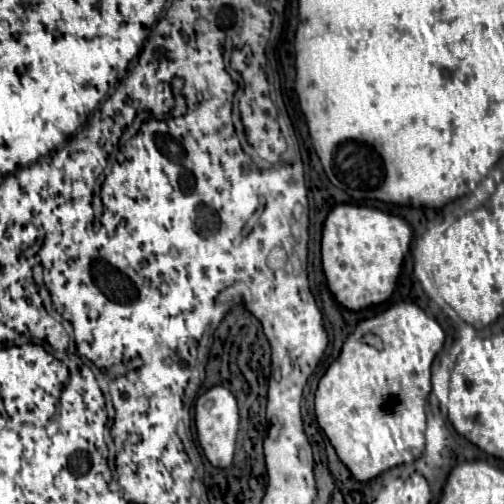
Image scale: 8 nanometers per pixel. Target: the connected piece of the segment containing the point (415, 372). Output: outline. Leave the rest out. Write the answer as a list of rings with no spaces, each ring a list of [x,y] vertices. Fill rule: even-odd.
[[[394,303],[376,317],[356,325],[356,331],[346,339],[338,361],[332,363],[320,379],[316,389],[318,425],[356,481],[368,483],[396,465],[414,463],[422,457],[426,447],[426,401],[432,391],[430,367],[442,347],[444,331],[434,319],[414,303]]]

